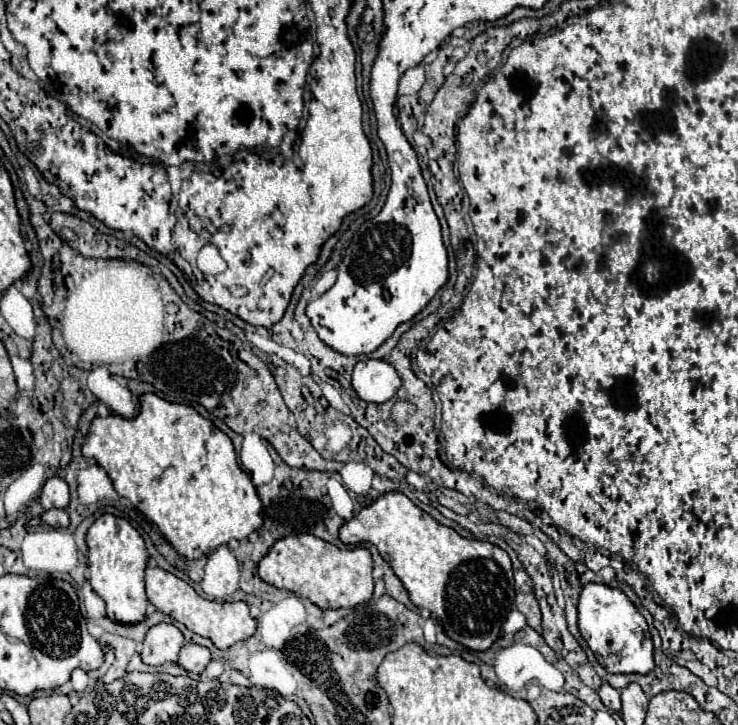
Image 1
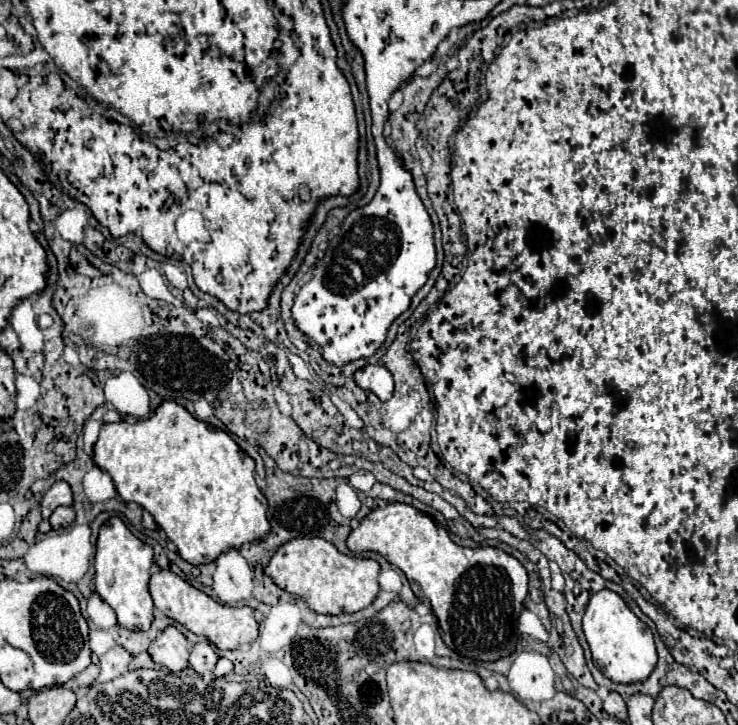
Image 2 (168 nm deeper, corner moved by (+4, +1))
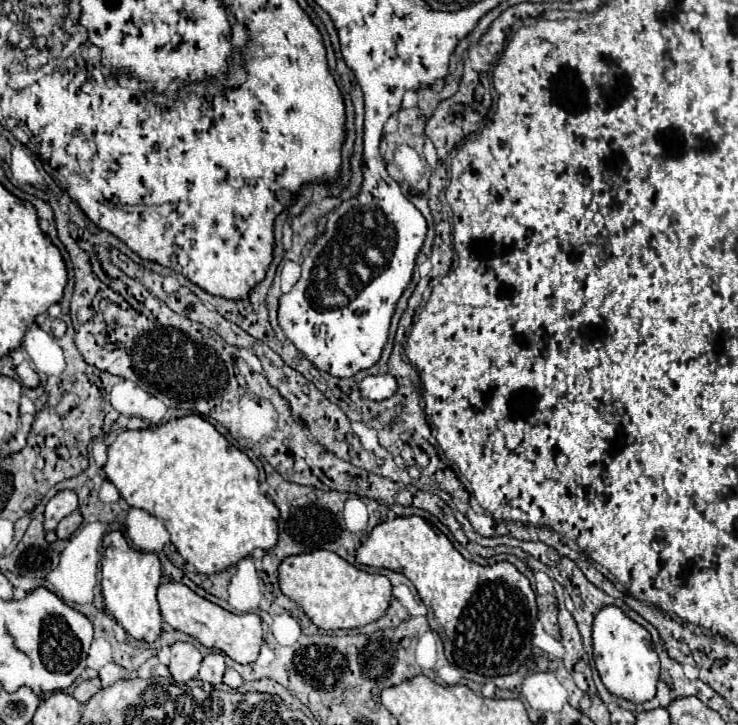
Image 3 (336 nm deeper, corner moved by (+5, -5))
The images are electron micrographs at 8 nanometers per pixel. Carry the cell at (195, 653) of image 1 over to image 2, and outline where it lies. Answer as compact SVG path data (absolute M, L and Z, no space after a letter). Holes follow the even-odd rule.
M198 642L190 648L190 656L188 656L188 664L192 670L196 670L198 674L210 672L216 666L216 652L212 650L212 646L208 642Z

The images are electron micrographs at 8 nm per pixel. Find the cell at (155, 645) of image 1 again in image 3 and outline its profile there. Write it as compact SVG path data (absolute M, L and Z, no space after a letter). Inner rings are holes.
M177 642L171 646L169 670L171 670L171 676L177 684L185 684L185 682L197 678L201 662L203 662L203 656L193 644Z

